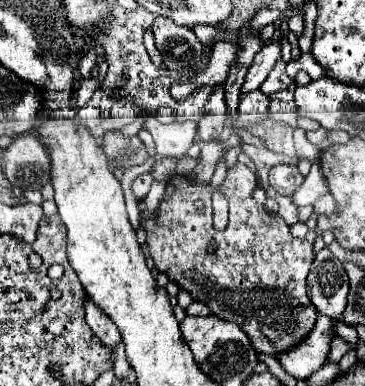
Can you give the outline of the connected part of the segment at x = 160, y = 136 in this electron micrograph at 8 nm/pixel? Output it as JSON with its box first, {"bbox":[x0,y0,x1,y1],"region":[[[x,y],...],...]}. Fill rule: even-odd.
{"bbox":[141,110,196,160],"region":[[[142,110],[141,115],[145,119],[142,128],[146,128],[154,136],[158,154],[174,156],[180,160],[188,152],[190,144],[194,142],[196,122],[176,122],[162,126],[162,124],[150,124],[152,121],[150,116],[154,116],[150,110]]]}

